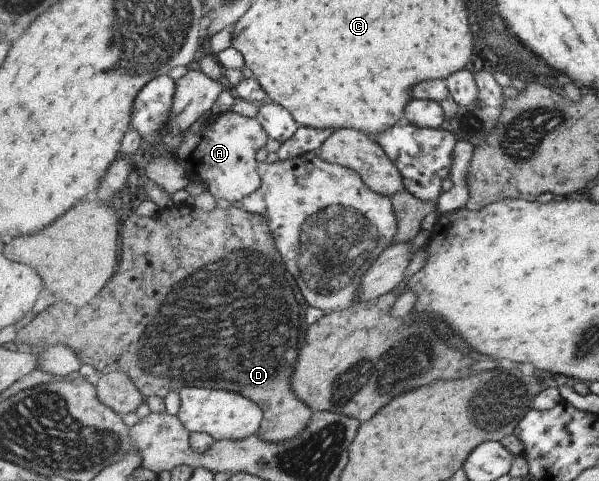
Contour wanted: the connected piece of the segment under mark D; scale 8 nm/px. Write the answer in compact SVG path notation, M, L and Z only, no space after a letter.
M184 200L183 202L176 202L172 207L162 208L154 217L139 216L135 213L125 214L120 227L120 247L122 251L120 252L119 265L114 277L111 278L111 281L101 290L101 293L97 297L91 299L83 307L75 307L75 311L77 311L77 331L75 333L77 335L71 335L71 339L67 339L63 345L71 345L71 349L75 349L75 353L81 353L85 357L86 363L91 364L95 370L102 372L103 375L108 372L117 371L127 373L127 375L131 376L131 381L137 385L139 391L142 391L146 397L151 397L151 395L157 395L157 397L162 398L167 397L171 391L179 392L183 390L183 387L219 389L241 393L241 395L247 396L251 401L258 403L259 407L263 408L264 420L258 434L261 439L265 439L269 443L285 443L285 441L291 441L291 439L299 437L310 426L311 418L314 417L314 411L303 399L299 399L299 396L295 395L294 387L291 385L291 377L293 377L295 367L297 367L299 351L303 349L305 324L304 319L301 319L301 311L299 311L299 299L295 299L295 287L291 287L292 273L287 269L287 260L283 259L283 255L279 253L274 235L271 235L271 227L269 227L267 219L263 219L263 215L255 215L255 213L250 212L242 204L232 204L227 209L215 207L210 212L206 212L190 205L190 201Z

